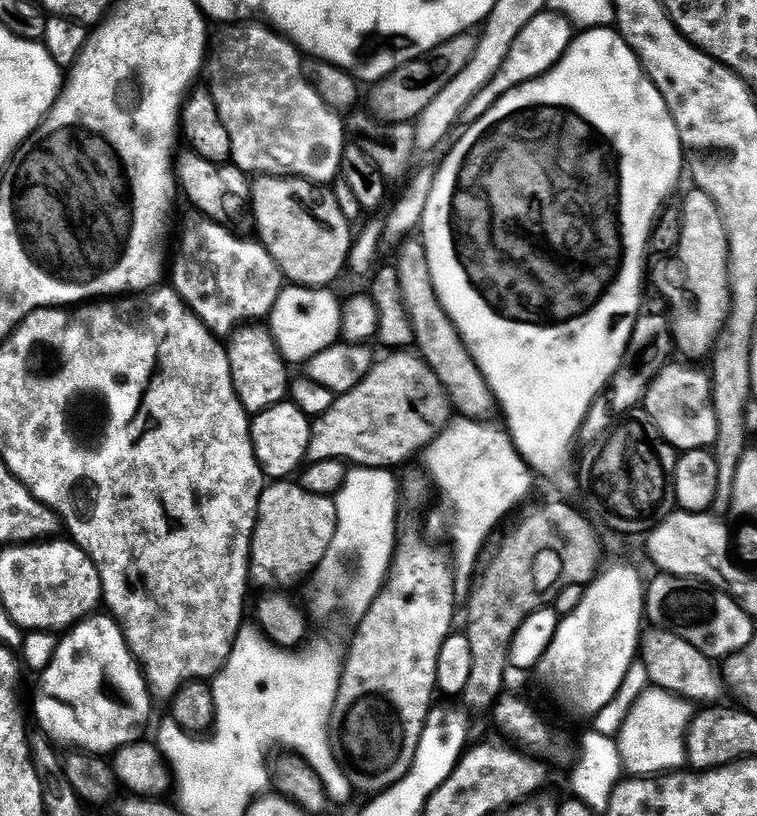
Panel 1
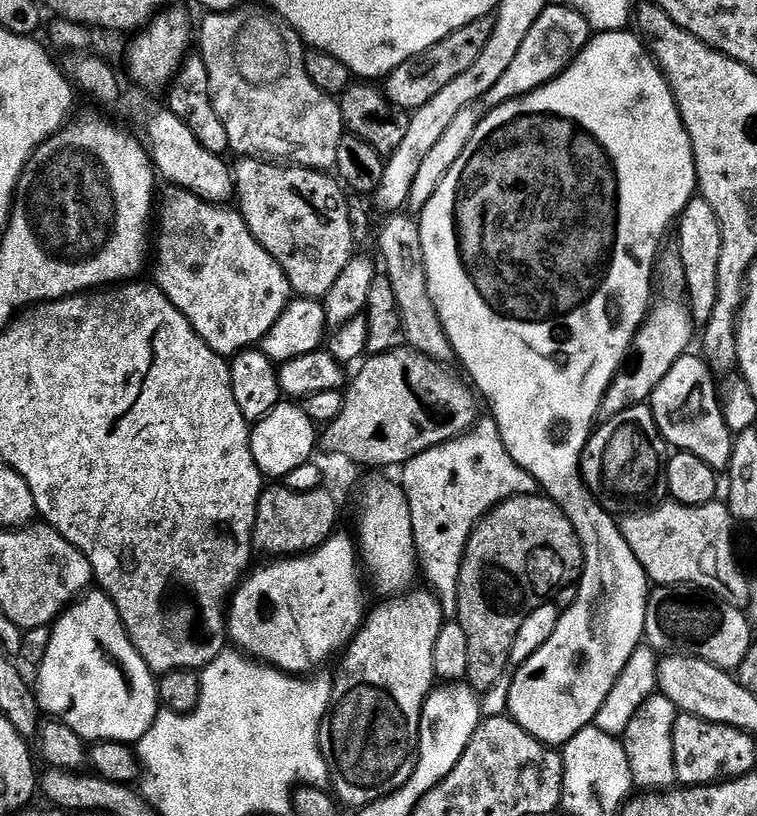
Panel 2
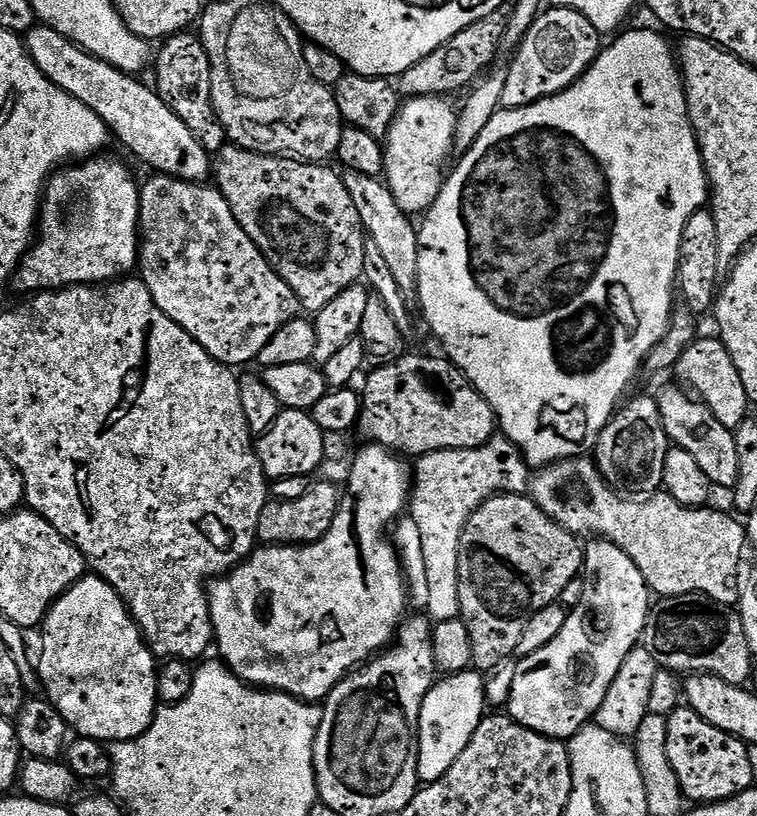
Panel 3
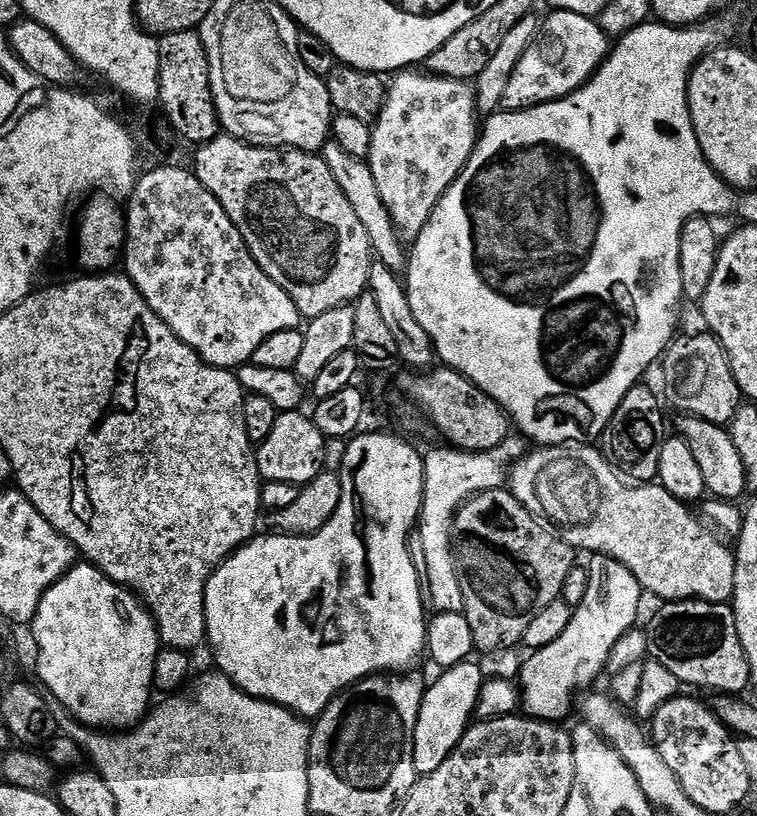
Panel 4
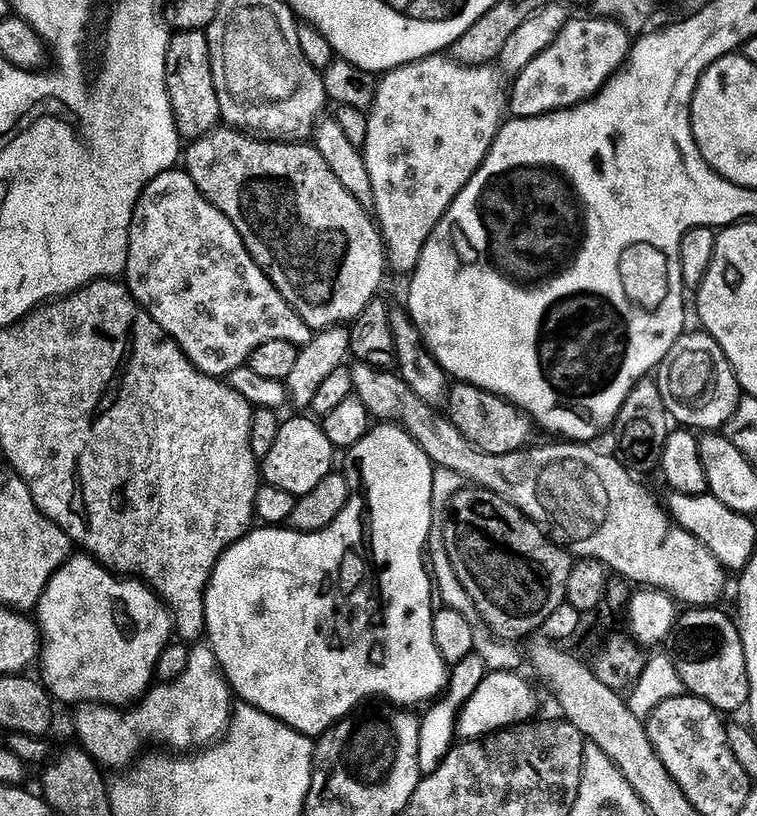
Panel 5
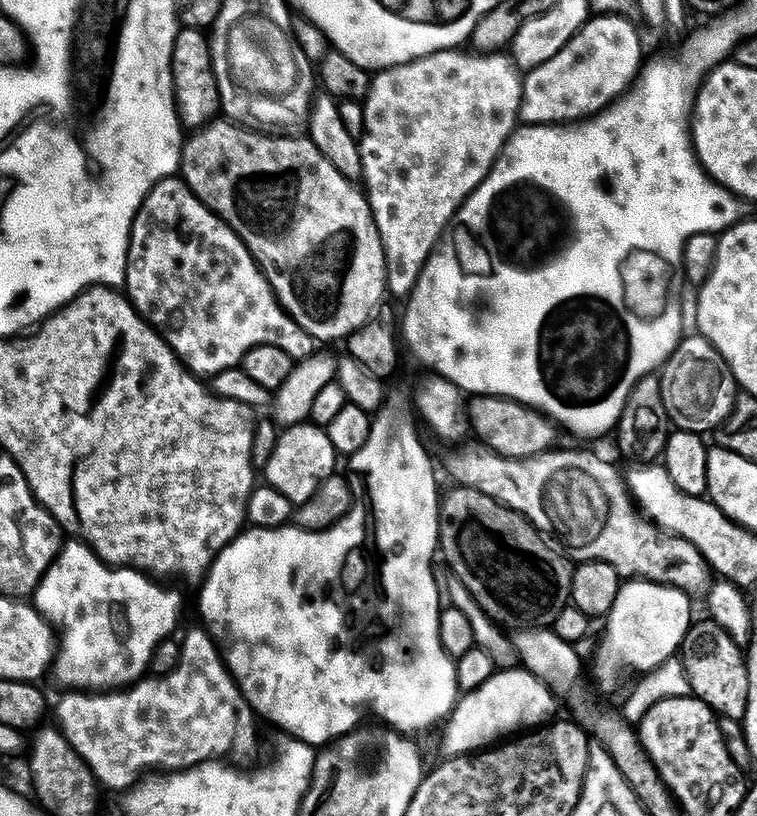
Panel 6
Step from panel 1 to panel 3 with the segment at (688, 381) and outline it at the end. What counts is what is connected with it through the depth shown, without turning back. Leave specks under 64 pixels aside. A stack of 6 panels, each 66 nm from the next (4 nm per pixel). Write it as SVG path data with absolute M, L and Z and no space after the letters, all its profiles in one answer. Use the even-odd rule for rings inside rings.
M675 387L666 389L658 396L662 426L669 441L675 447L686 450L686 454L692 455L698 461L698 466L702 466L706 478L710 478L717 489L735 489L738 482L738 446L734 432L722 426L707 405L695 395L689 394L683 387Z

